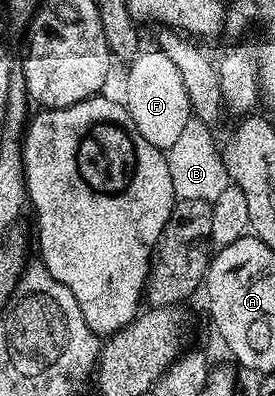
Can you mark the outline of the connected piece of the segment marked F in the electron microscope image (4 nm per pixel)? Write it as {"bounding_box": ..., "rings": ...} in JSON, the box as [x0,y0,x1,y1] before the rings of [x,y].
{"bounding_box":[122,49,192,150],"rings":[[[159,49],[143,50],[129,62],[122,99],[131,116],[137,136],[154,147],[167,150],[179,138],[192,115],[189,96],[183,86],[182,75],[166,54]]]}

